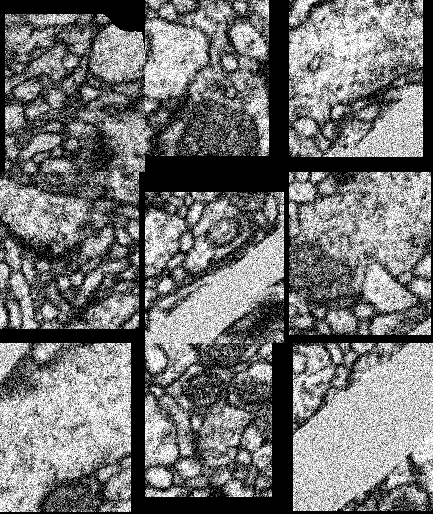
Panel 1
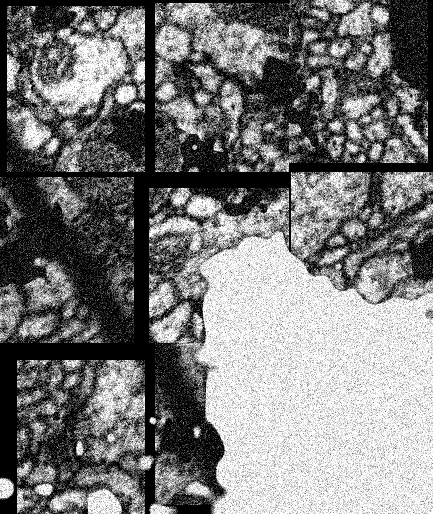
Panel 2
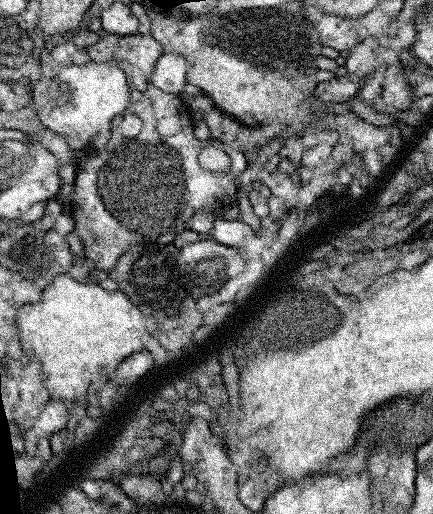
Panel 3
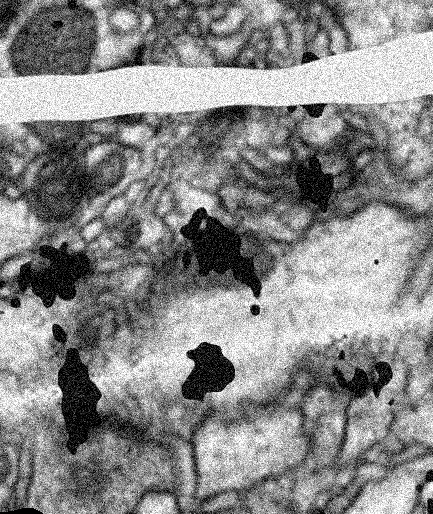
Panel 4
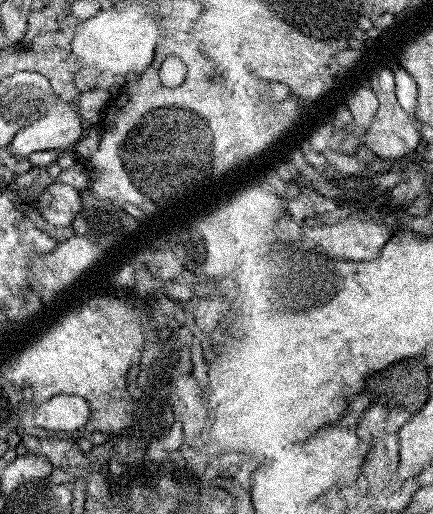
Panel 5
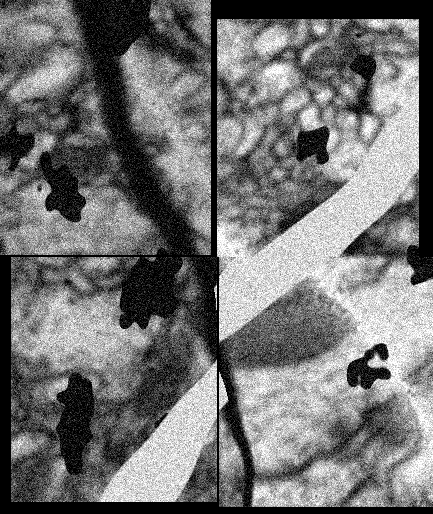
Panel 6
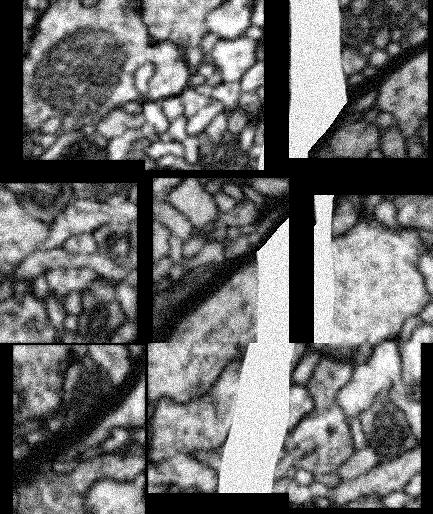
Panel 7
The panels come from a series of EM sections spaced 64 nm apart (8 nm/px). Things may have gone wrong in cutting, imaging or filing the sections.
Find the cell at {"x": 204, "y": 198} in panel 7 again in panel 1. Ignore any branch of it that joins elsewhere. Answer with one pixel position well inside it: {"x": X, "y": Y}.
{"x": 387, "y": 295}

